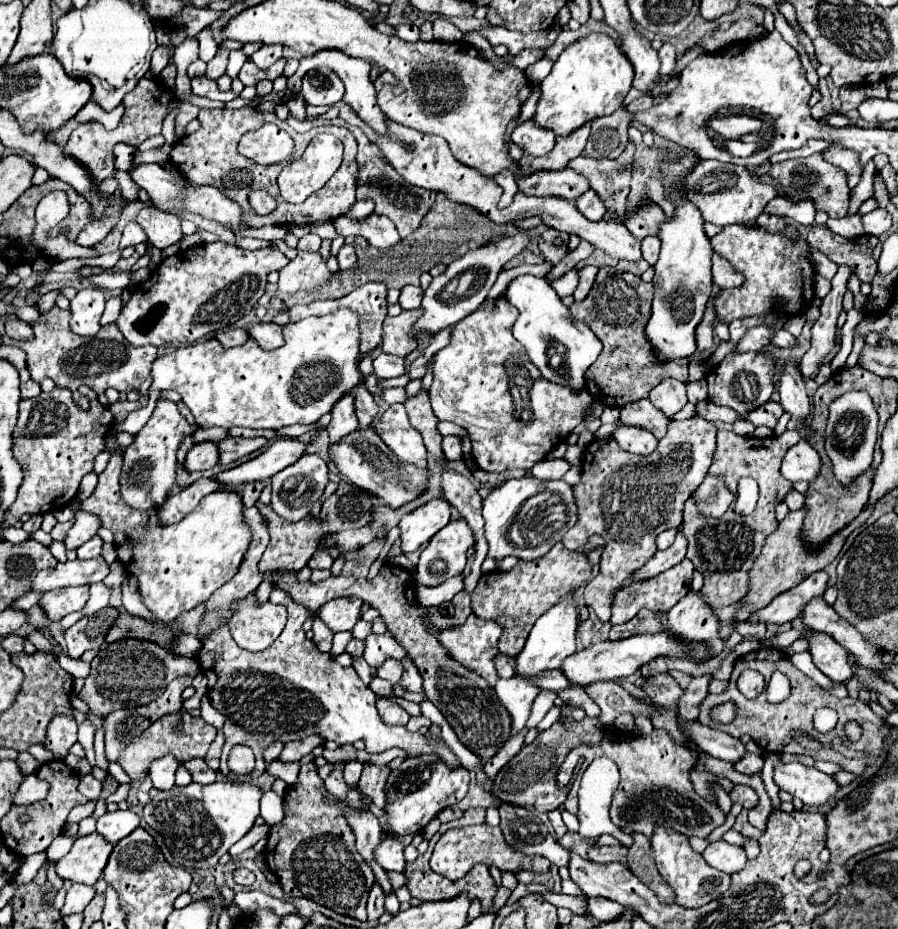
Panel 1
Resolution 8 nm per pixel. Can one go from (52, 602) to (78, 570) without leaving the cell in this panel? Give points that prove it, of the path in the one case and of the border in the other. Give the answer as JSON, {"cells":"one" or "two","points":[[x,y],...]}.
{"cells":"two","points":[[42,594],[48,593],[50,590],[57,590],[60,588],[76,587],[83,585],[88,585],[90,587]]}

